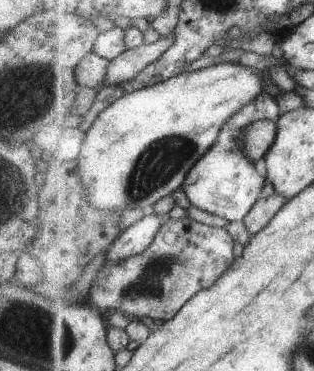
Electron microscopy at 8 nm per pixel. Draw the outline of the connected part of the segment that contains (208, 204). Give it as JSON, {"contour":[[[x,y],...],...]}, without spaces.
{"contour":[[[262,92],[254,102],[232,115],[221,129],[217,142],[194,165],[183,183],[182,191],[190,203],[226,221],[243,221],[260,199],[260,193],[267,183],[267,177],[262,177],[256,171],[254,161],[244,153],[244,129],[256,121],[277,120],[280,116],[276,99],[266,92]]]}

